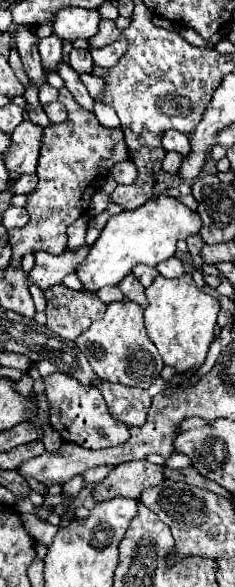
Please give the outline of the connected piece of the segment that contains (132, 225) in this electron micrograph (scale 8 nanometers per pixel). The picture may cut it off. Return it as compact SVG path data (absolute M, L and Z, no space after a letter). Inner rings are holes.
M173 196L149 198L141 208L135 208L135 210L111 216L109 222L105 224L101 236L97 238L97 242L89 248L89 256L77 266L75 272L77 272L79 280L83 282L83 290L97 292L103 286L115 286L123 276L127 276L131 272L131 268L135 264L157 266L161 260L171 258L175 254L175 250L177 250L177 242L195 236L199 230L201 230L201 216L197 212L189 210L179 198L173 198Z

